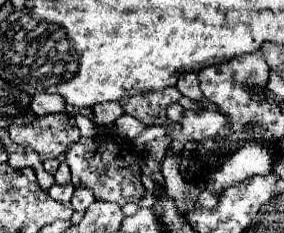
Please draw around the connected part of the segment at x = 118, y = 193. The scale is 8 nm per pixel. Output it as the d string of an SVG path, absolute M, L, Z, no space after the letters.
M99 134L95 138L79 138L77 144L71 144L65 152L65 162L71 168L73 186L91 188L95 200L115 202L125 206L127 202L137 202L145 194L145 186L141 182L141 162L143 156L133 152L133 144L115 136L115 134Z

